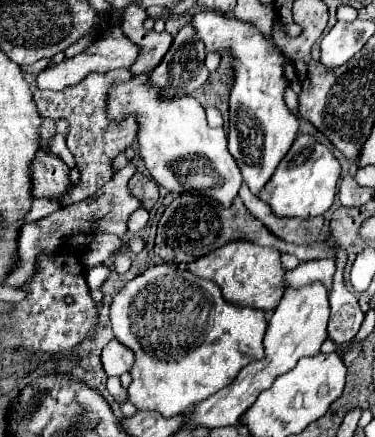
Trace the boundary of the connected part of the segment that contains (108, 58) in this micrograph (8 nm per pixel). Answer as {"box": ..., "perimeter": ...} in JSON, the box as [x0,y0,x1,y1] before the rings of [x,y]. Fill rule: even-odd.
{"box":[35,27,139,91],"perimeter":[[[109,27],[89,49],[85,49],[83,53],[71,57],[71,59],[63,59],[61,63],[49,65],[47,69],[43,69],[37,77],[35,77],[35,85],[39,89],[51,89],[51,91],[63,91],[67,87],[79,85],[87,75],[91,73],[107,73],[113,69],[129,69],[135,59],[139,55],[139,47],[135,47],[135,43],[131,43],[129,37],[123,35],[123,31],[119,27]]]}

